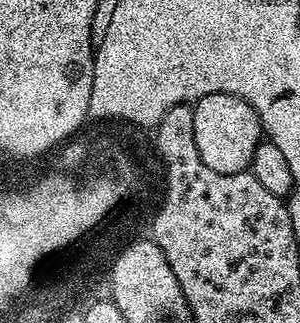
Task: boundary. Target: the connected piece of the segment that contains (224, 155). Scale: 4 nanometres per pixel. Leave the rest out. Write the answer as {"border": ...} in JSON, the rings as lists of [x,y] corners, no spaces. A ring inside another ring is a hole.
{"border":[[[208,94],[193,101],[192,130],[196,138],[196,150],[204,166],[208,166],[208,170],[216,170],[216,174],[247,171],[259,144],[264,140],[262,123],[258,121],[256,110],[232,94]]]}

